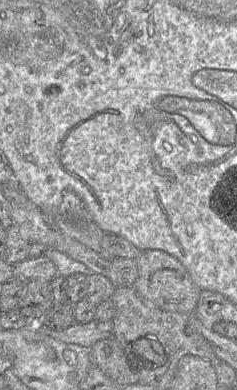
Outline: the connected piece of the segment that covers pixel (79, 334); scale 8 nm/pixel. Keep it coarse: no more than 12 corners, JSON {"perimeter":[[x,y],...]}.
{"perimeter":[[113,322],[75,323],[45,333],[67,344],[91,348],[112,337]]}

